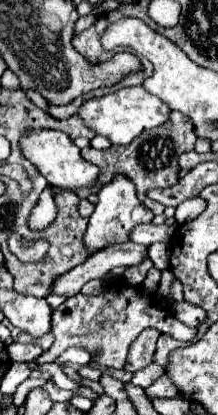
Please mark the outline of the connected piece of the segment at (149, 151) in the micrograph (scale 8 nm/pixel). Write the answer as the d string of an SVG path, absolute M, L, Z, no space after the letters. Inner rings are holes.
M172 112L170 120L164 126L140 134L128 146L112 146L110 150L94 150L92 146L84 148L82 150L84 160L96 164L100 168L100 172L98 172L98 178L96 178L94 186L78 188L78 190L74 190L74 194L78 194L80 198L86 198L90 194L98 194L102 186L106 186L112 178L122 174L122 176L126 176L126 178L130 178L134 182L138 200L148 210L152 210L154 214L162 214L164 206L158 204L158 202L152 202L146 196L146 190L148 188L168 188L168 186L176 184L178 182L178 172L180 172L178 158L180 158L180 154L194 150L194 142L196 142L196 134L192 134L192 122L188 122L188 118L184 118L180 112Z

